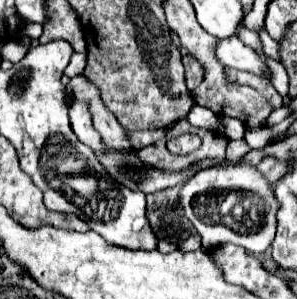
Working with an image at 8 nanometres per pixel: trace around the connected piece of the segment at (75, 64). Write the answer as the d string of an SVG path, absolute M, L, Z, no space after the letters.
M81 52L81 54L73 54L73 58L71 58L69 66L65 68L64 75L69 76L69 78L73 78L73 76L81 74L81 72L83 72L83 68L85 68L85 60L87 60L85 52Z

